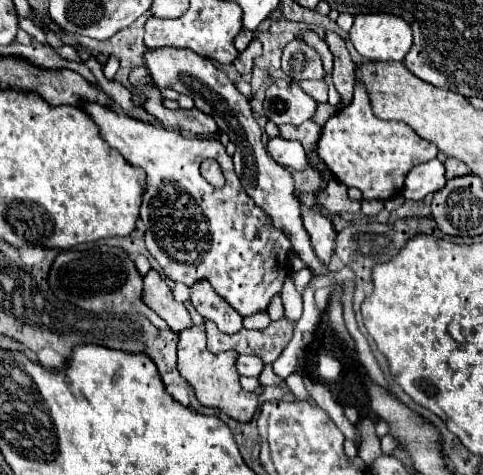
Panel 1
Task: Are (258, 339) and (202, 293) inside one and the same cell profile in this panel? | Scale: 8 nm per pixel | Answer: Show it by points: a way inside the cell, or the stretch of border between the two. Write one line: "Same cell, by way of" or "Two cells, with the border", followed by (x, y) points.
Two cells, with the border (205, 321), (214, 322), (217, 325), (217, 328), (221, 330), (221, 332), (226, 332), (229, 334), (240, 332), (244, 327)

